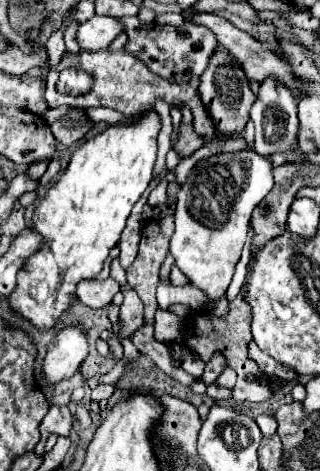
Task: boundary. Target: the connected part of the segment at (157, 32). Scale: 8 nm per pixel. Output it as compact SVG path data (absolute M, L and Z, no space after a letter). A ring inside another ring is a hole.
M125 16L121 18L125 24L125 34L129 36L127 50L143 60L151 72L163 76L165 80L171 80L175 84L195 84L199 86L199 76L207 68L207 60L211 58L211 52L219 46L215 40L215 34L211 34L205 26L197 26L191 22L185 22L183 26L161 26L157 22L153 24L141 24L137 16Z

